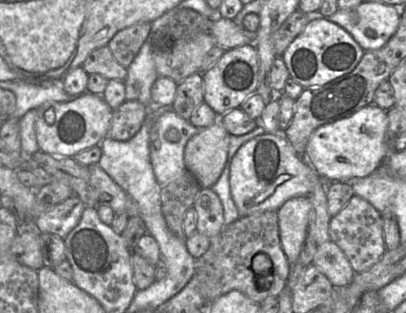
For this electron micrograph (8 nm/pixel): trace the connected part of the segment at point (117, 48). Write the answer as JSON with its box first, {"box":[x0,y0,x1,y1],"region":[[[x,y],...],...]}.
{"box":[107,22,151,68],"region":[[[151,22],[136,23],[118,31],[107,44],[116,61],[127,68],[148,37]]]}

